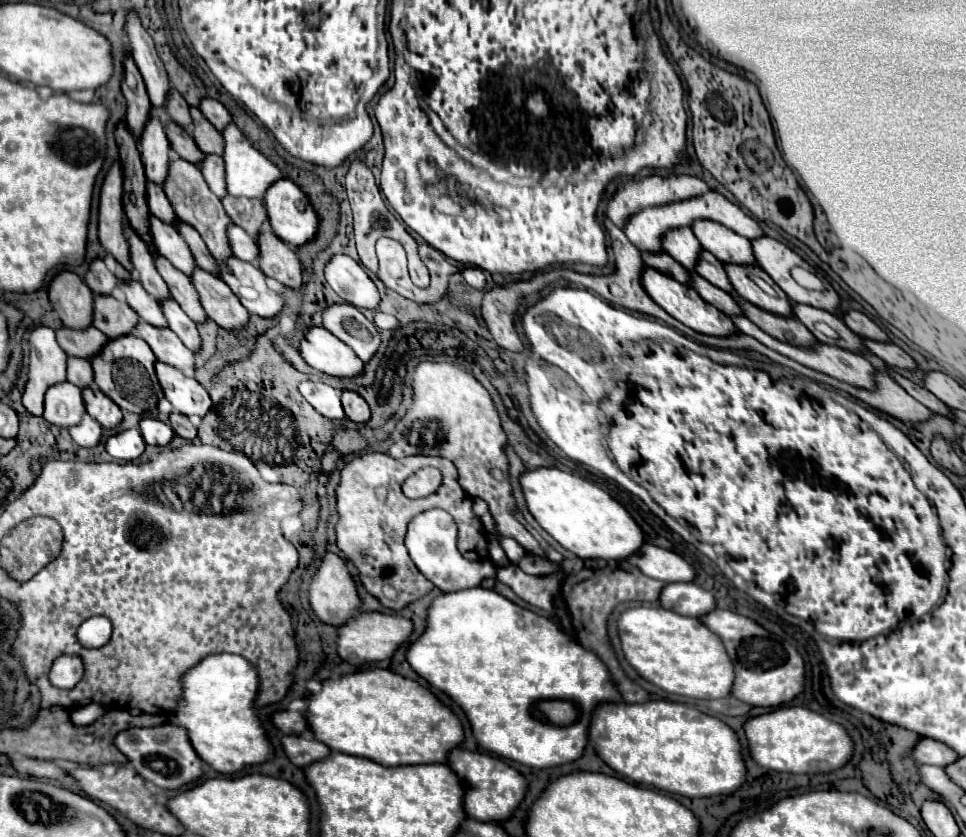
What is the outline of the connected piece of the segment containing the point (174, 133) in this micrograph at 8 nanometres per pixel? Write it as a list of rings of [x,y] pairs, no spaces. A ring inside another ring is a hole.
[[[168,121],[164,123],[164,129],[168,133],[168,141],[172,145],[172,149],[186,161],[190,163],[200,163],[200,157],[202,157],[202,151],[196,147],[196,143],[192,141],[192,137],[188,135],[188,131],[180,125],[176,125],[174,121]]]

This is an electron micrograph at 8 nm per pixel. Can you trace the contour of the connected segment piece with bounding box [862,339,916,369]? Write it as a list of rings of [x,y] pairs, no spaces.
[[[862,339],[864,347],[876,355],[878,359],[882,359],[884,363],[888,365],[896,365],[896,367],[904,367],[904,369],[916,369],[914,361],[896,345],[892,343],[882,343],[882,341],[868,341],[868,339]]]

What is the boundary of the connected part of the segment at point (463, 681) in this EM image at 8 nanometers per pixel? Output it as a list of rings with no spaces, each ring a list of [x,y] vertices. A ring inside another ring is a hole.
[[[484,587],[442,593],[432,599],[426,609],[426,631],[408,645],[406,661],[430,687],[444,693],[464,711],[478,747],[536,769],[578,759],[586,749],[586,725],[592,705],[600,701],[620,701],[604,663],[594,653],[580,649],[580,645],[566,637],[548,617],[526,611]],[[550,699],[572,701],[578,719],[572,725],[552,725],[540,709],[542,701]]]

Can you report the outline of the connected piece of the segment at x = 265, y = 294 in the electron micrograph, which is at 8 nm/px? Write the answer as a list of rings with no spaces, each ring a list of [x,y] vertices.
[[[228,257],[218,263],[218,277],[232,289],[232,293],[236,293],[250,313],[274,317],[282,311],[282,297],[266,287],[264,273],[256,265]]]

